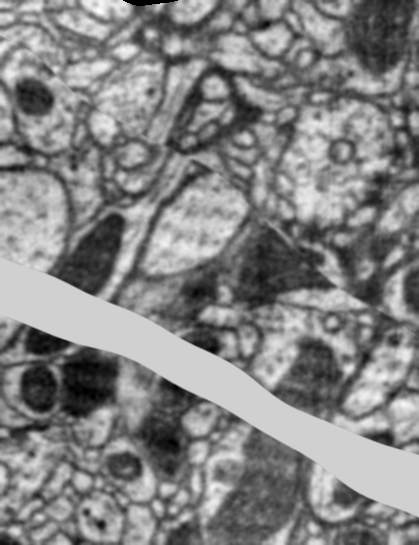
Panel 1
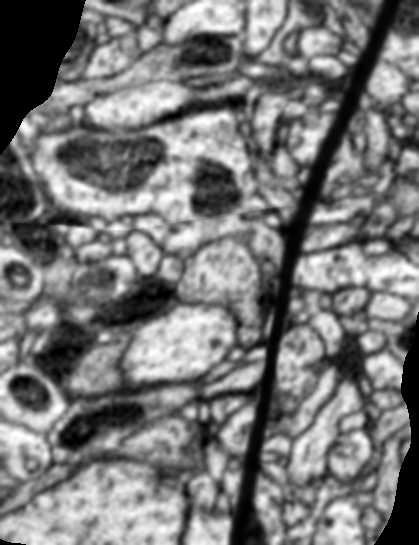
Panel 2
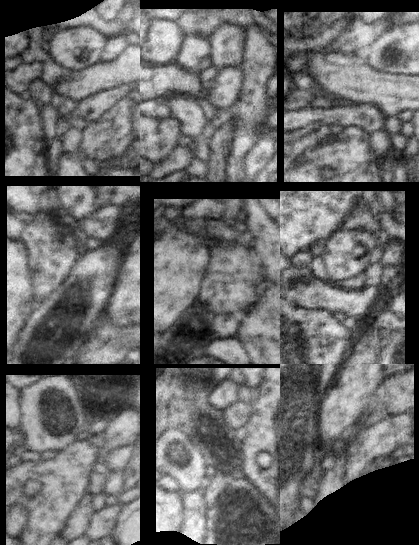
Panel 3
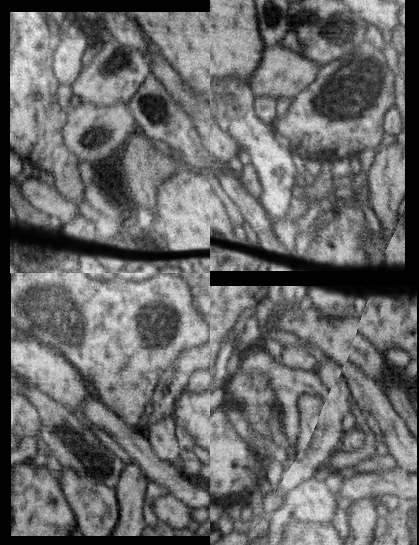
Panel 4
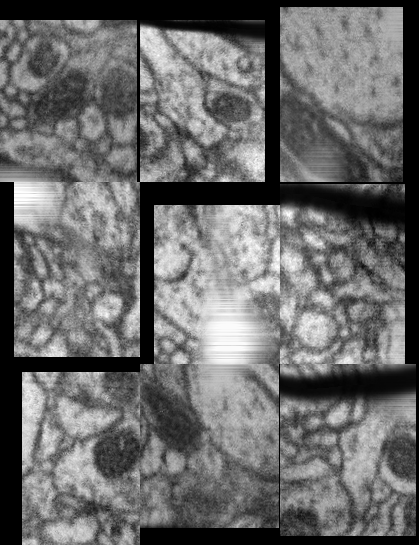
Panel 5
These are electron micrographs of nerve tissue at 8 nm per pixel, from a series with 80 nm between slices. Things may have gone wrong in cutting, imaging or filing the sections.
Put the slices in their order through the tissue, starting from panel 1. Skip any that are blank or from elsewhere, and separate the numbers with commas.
1, 5, 3, 2, 4

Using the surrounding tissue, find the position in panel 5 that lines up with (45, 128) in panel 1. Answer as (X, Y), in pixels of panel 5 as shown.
(84, 467)

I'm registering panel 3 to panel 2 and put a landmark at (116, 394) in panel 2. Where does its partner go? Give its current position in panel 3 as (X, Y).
(80, 331)

